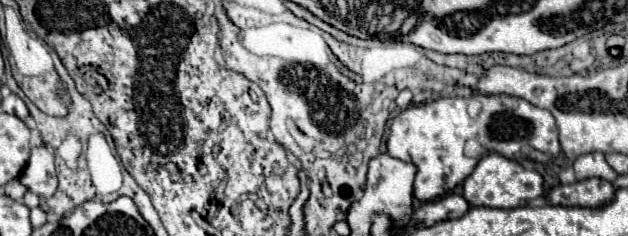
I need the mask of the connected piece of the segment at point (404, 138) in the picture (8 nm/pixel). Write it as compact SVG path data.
M470 95L412 105L392 121L388 153L396 159L412 161L418 167L414 197L424 203L446 195L474 171L478 159L464 155L468 139L480 141L484 147L482 155L500 153L516 161L534 159L548 163L560 153L558 129L552 113L512 95Z

